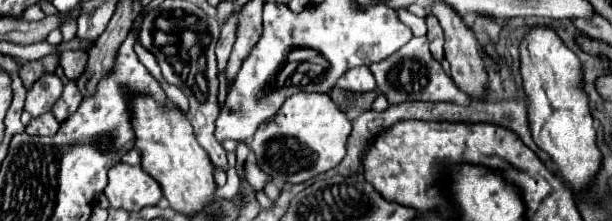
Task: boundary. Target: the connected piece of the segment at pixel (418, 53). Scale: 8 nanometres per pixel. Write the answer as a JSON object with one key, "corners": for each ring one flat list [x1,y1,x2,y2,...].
{"corners":[[411,38,409,44,399,48,395,54,385,58,383,62,375,62,369,66,377,80,377,90,385,94,389,104,401,102,453,102,459,106,469,106,471,98,461,92,455,82,443,72,441,64,431,56,427,38]]}

